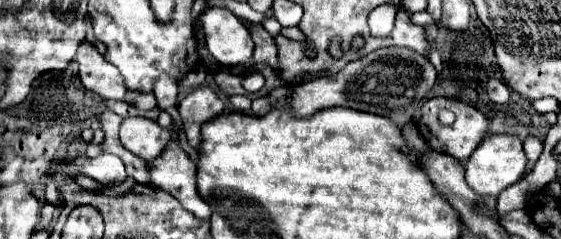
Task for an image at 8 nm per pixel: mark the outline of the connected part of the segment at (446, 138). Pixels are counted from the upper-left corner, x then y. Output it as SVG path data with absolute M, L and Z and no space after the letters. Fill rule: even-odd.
M431 98L421 108L421 118L417 122L417 128L421 130L421 136L429 142L429 146L433 150L449 154L449 156L457 158L463 164L473 154L473 150L481 144L481 140L487 136L487 132L489 132L489 120L487 120L487 116L483 112L479 112L477 108L473 108L471 104L457 102L457 100L447 100L447 98ZM443 108L455 112L455 116L457 116L451 126L443 126L437 120L437 116L439 116L439 112Z

